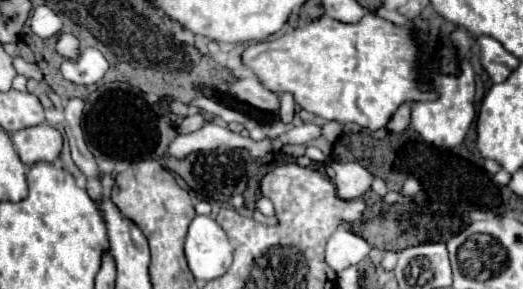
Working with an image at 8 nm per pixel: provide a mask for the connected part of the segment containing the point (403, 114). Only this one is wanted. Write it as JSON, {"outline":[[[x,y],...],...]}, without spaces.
{"outline":[[[404,102],[404,104],[394,112],[394,116],[392,116],[390,122],[386,124],[386,128],[392,130],[392,132],[402,132],[402,130],[408,128],[408,124],[410,124],[410,104]]]}

